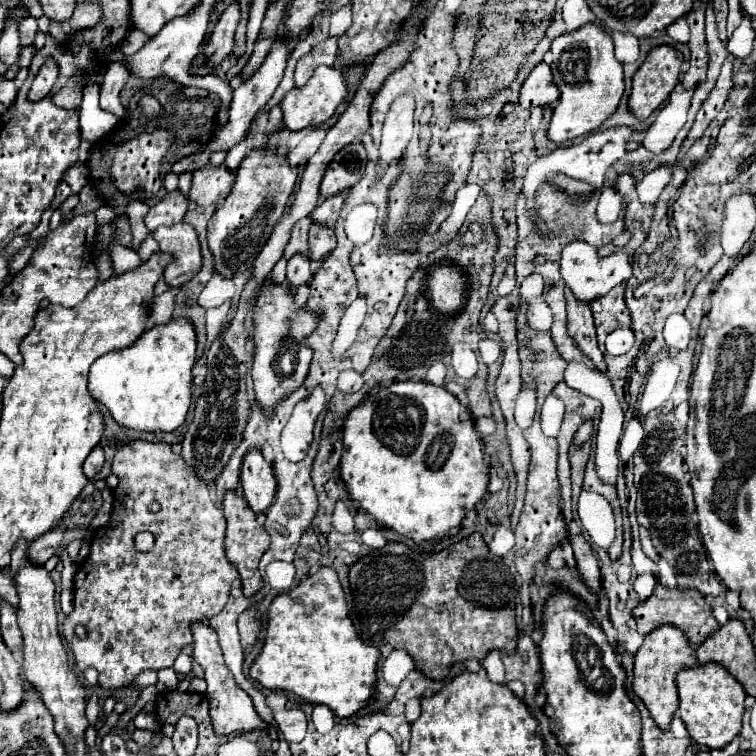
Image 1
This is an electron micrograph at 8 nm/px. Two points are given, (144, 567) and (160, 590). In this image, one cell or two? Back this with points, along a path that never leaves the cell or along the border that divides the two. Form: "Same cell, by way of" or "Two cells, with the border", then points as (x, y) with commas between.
Same cell, by way of (151, 583)

